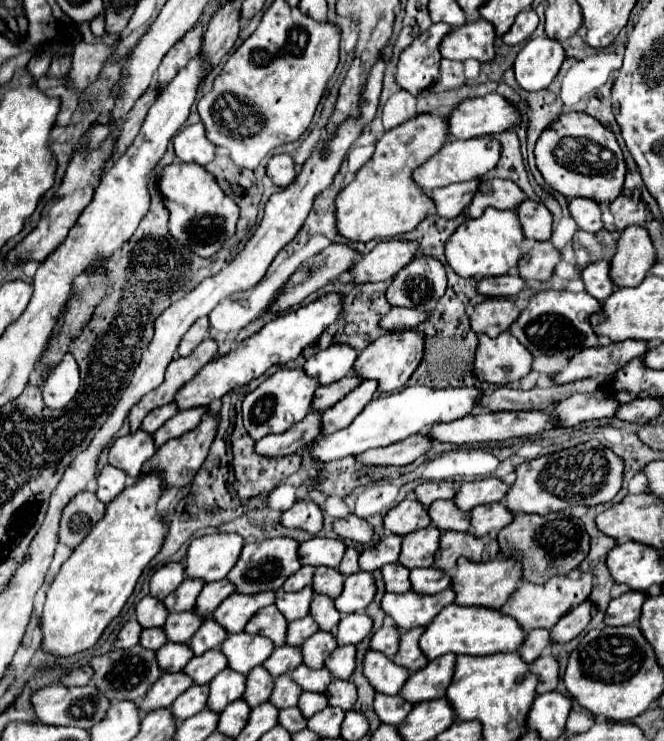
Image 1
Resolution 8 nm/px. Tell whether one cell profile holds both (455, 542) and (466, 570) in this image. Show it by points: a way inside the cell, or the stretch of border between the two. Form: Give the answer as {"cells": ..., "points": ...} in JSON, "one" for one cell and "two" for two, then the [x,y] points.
{"cells":"two","points":[[451,574],[455,572],[457,562],[461,560],[461,558],[467,557],[469,560],[480,562],[493,561],[494,559],[497,559],[501,556]]}

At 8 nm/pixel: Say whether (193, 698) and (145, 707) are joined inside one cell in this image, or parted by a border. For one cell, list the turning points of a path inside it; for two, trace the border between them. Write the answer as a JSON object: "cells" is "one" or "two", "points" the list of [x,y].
{"cells":"two","points":[[170,708],[170,705],[172,705],[172,703],[182,693],[184,693],[184,691],[187,691],[190,687],[192,687],[193,684]]}

